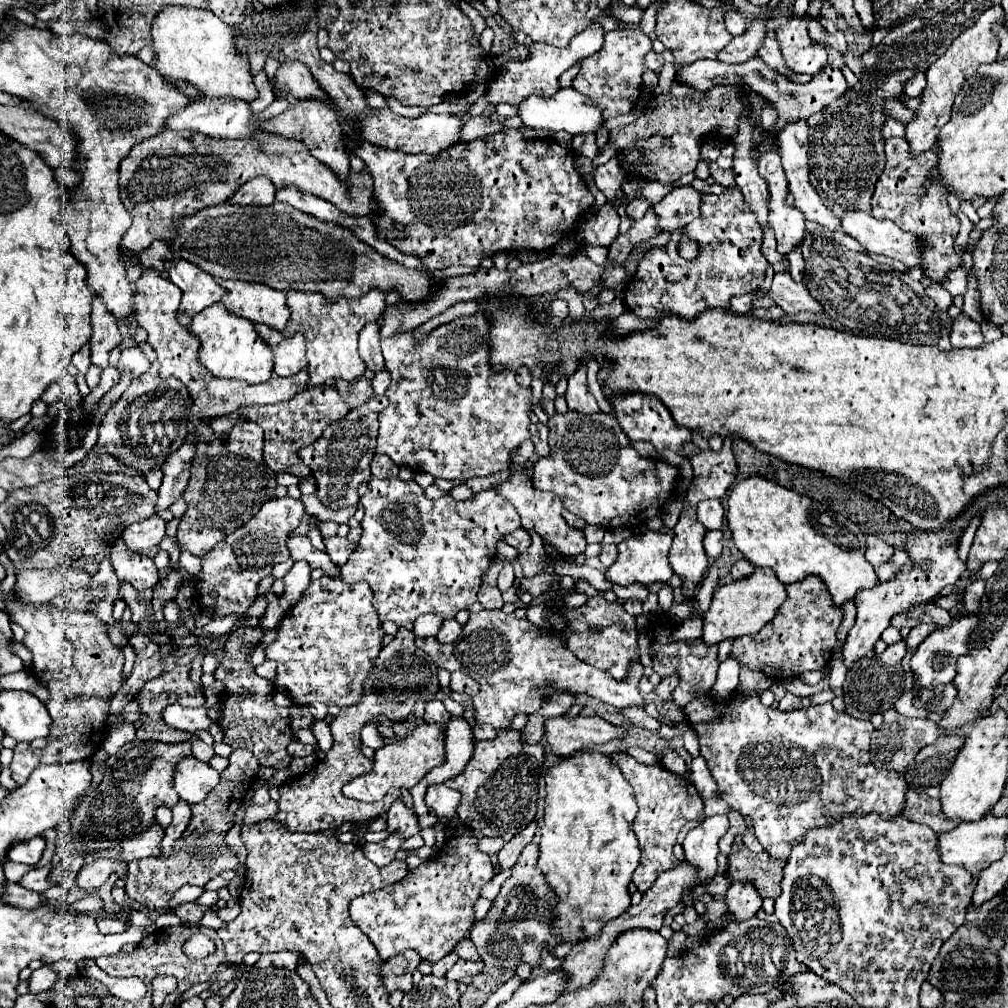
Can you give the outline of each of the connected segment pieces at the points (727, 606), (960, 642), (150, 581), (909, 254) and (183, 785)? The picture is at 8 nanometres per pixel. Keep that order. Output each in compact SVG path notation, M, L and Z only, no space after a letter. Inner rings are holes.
M769 567L755 569L753 575L719 587L713 593L713 601L711 601L709 611L703 615L705 643L713 645L713 643L719 643L727 637L741 637L741 635L757 633L765 623L769 623L769 619L775 617L777 609L781 607L781 603L785 599L787 599L787 589Z
M977 613L971 615L957 615L951 619L949 625L935 627L935 631L919 645L911 659L911 671L919 675L919 685L927 689L935 689L937 685L947 685L955 677L955 663L957 657L969 653L969 637L977 629Z
M121 537L111 547L111 561L119 581L129 581L139 591L147 587L155 587L159 579L153 559L137 551L131 551Z
M845 211L841 227L847 235L857 239L869 253L899 259L907 267L919 265L921 241L917 235L899 229L889 219L875 219L863 211Z
M185 757L173 771L173 789L187 803L201 803L219 783L219 771L195 757Z

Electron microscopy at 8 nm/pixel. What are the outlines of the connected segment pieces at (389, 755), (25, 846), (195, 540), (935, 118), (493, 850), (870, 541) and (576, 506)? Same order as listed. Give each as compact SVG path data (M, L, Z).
M439 723L421 725L419 729L413 729L407 737L377 749L373 757L373 771L367 775L355 777L351 783L347 783L343 787L343 795L359 799L359 801L377 801L385 797L389 787L411 789L423 779L423 775L427 775L427 771L445 763L443 747L445 747L445 727Z
M33 837L29 841L15 841L7 849L7 859L13 863L25 863L25 865L37 865L45 849L43 837Z
M193 413L187 423L187 431L199 431L197 455L191 465L191 477L183 491L187 511L181 517L177 539L181 551L193 555L205 555L225 535L245 525L263 503L275 497L275 473L263 461L263 431L253 421L239 421L225 439L219 439L207 421L199 421Z
M993 5L991 9L987 9L975 21L975 25L969 27L967 31L963 31L949 45L949 49L927 69L927 87L923 89L923 95L921 95L923 103L917 109L917 119L907 125L907 135L905 135L911 145L913 155L931 149L931 145L937 141L941 127L945 123L949 123L949 119L951 119L951 105L953 105L957 91L961 91L963 81L969 75L973 75L981 63L993 63L997 59L999 41L997 41L997 35L993 33L995 25L1001 25L1007 29L1007 17L1005 17L1005 11L1001 5Z
M483 837L483 839L479 839L479 849L487 855L497 855L503 845L505 845L505 841L501 837Z
M867 533L867 549L865 549L865 557L871 565L881 565L887 563L887 559L893 553L893 545L887 545L881 537L877 537L875 533Z
M555 413L547 427L551 453L533 467L537 489L559 495L565 509L601 527L633 527L661 513L675 487L677 467L641 457L611 413Z

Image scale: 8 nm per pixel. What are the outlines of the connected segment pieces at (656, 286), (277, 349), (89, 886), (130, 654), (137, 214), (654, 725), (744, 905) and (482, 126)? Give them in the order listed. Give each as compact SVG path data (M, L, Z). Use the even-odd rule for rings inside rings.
M733 187L721 195L705 193L701 215L685 229L675 231L663 247L651 247L637 265L635 275L623 291L623 305L639 319L661 319L671 313L681 319L695 319L709 309L729 309L731 297L759 289L765 279L767 259L761 255L763 233L757 227L757 217L743 201L741 189ZM687 235L699 243L699 255L687 261L679 255L679 239Z
M257 323L255 327L257 327L257 333L273 347L275 373L279 377L291 377L291 375L307 369L305 337L301 333L287 337L281 331L277 331L265 323Z
M97 859L89 865L85 865L79 875L77 875L77 887L87 891L87 893L93 893L97 891L112 873L121 873L121 871L127 871L127 864L123 862L117 862L110 859Z
M129 643L122 649L122 651L125 657L123 667L123 682L125 682L133 670L136 655L134 647L132 647Z
M161 131L159 135L137 143L119 165L121 201L133 219L133 225L125 231L125 235L121 239L123 249L131 251L133 247L149 247L153 243L153 239L177 237L177 233L179 233L177 227L183 221L183 217L195 215L207 207L215 207L215 205L225 203L243 183L247 183L259 175L269 177L277 189L297 187L301 193L321 197L349 215L355 215L355 217L367 215L369 217L373 213L373 199L371 199L373 181L369 179L369 171L367 169L363 169L361 173L351 171L349 183L341 183L333 175L333 171L329 171L329 167L325 167L323 163L317 163L317 159L313 159L313 155L305 147L305 143L287 139L283 135L269 135L269 141L263 145L259 139L213 139L213 137L197 135L191 131L185 131L185 133L183 131L181 133L179 131ZM197 171L201 171L201 183L197 183L197 177L195 177Z
M627 707L627 709L623 709L623 715L627 717L629 723L633 723L637 727L647 727L647 731L653 731L653 733L659 731L659 721L653 719L651 715L647 715L641 707Z
M735 881L727 895L725 901L729 905L729 913L735 915L737 921L751 919L759 909L761 909L761 897L751 881Z
M473 117L471 121L467 121L461 129L461 139L465 141L473 141L479 139L481 135L489 135L489 133L497 133L501 131L501 123L497 121L483 121L483 117Z

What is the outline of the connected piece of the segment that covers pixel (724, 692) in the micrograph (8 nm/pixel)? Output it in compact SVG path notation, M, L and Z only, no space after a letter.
M727 657L725 661L719 663L717 681L715 681L713 689L711 689L711 691L713 691L713 697L715 697L717 701L727 699L727 697L735 691L737 683L739 683L739 671L741 671L741 665L739 665L739 661L733 659L733 657Z

